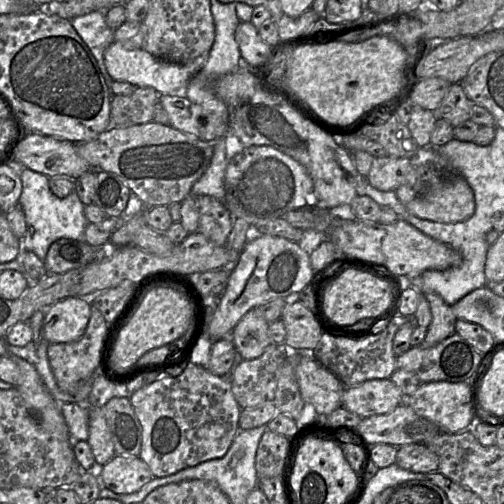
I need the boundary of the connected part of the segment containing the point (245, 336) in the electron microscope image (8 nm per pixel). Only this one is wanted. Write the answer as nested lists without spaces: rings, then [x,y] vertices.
[[[251,309],[236,324],[231,332],[231,340],[242,359],[258,358],[268,348],[271,344],[269,323],[255,309]]]

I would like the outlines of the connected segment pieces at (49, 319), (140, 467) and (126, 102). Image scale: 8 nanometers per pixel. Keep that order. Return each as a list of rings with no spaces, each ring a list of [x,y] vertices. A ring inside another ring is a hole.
[[[67,297],[50,306],[43,320],[44,335],[51,343],[69,343],[82,337],[91,316],[88,299]]]
[[[115,455],[98,470],[90,470],[104,488],[117,494],[140,490],[154,476],[139,456]]]
[[[136,87],[130,95],[113,95],[111,127],[127,127],[153,121],[159,93],[152,87]]]

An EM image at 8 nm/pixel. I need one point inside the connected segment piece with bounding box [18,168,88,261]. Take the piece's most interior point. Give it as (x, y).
(48, 218)

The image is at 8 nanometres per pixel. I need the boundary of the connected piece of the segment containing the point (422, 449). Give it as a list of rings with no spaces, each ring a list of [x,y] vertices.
[[[411,443],[397,447],[396,462],[403,469],[429,473],[438,471],[439,458],[423,443]]]

